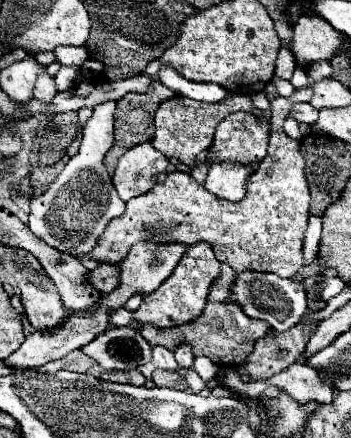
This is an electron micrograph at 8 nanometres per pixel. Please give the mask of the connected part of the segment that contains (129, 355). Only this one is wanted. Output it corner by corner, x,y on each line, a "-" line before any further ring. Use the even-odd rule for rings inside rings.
112,328
98,334
82,352
94,358
104,370
132,370
152,360
152,348
142,340
140,330

